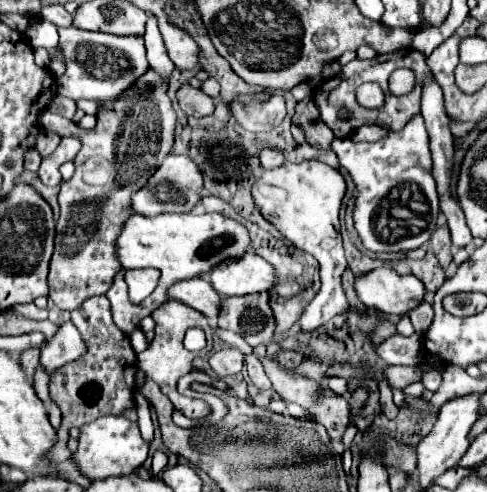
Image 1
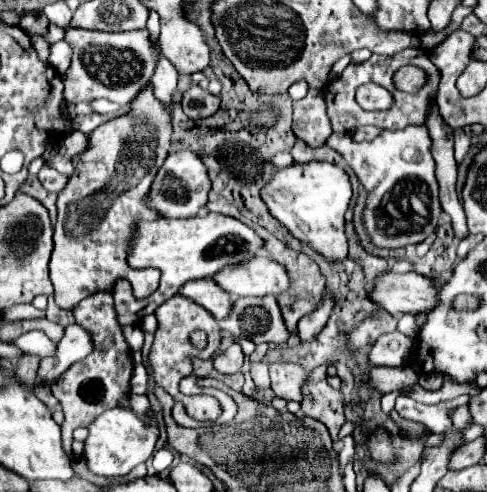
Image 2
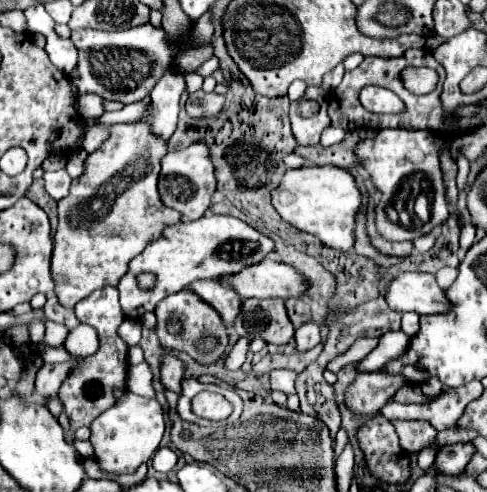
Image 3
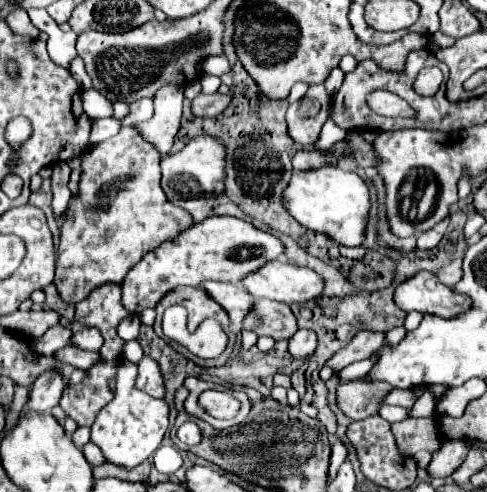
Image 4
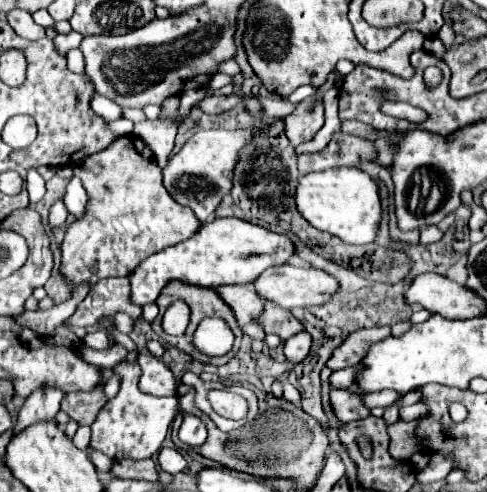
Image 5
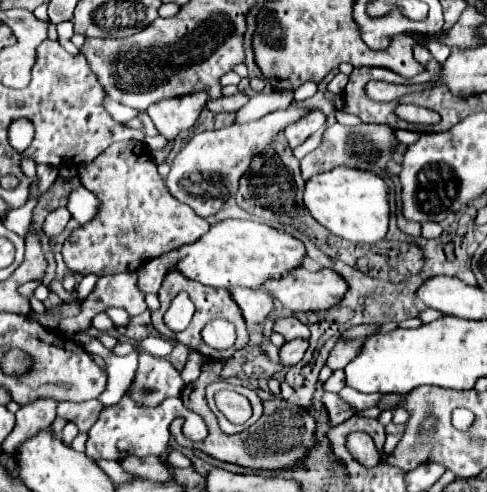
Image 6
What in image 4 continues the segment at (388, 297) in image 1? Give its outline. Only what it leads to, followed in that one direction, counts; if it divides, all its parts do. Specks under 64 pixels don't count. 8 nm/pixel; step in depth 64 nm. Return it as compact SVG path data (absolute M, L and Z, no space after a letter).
M418 272L400 282L394 290L394 302L400 310L416 310L442 318L456 316L470 306L470 300L466 296L454 294L452 288L440 284L436 274L432 272Z

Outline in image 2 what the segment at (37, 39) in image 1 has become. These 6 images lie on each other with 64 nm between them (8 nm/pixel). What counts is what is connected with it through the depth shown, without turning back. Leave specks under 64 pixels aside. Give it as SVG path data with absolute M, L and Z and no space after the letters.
M48 24L46 34L44 34L44 40L52 46L54 42L58 42L58 40L62 40L62 38L64 38L64 30L62 30L60 26L56 26L56 24Z

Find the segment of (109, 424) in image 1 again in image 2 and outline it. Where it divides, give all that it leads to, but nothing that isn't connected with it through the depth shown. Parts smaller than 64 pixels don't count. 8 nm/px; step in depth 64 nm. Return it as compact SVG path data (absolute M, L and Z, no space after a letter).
M114 408L104 414L100 414L90 424L90 434L84 442L84 462L90 472L98 476L126 476L134 466L146 462L156 446L158 438L158 426L154 420L154 414L150 410L150 426L144 426L144 422L136 416L132 408Z

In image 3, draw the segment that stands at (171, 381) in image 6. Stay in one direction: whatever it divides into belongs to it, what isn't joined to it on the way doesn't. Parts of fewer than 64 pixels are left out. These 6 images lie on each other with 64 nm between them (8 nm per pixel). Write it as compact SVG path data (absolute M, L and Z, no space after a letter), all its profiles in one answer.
M146 362L130 366L127 378L127 389L138 396L154 398L154 388L152 388L152 372Z

